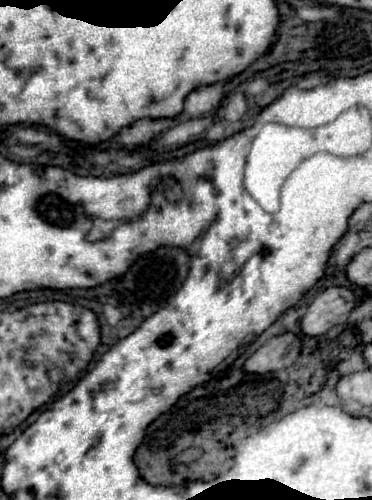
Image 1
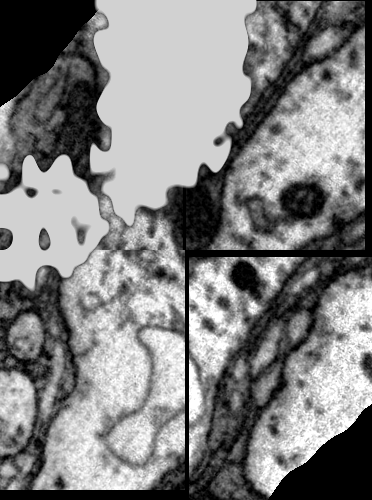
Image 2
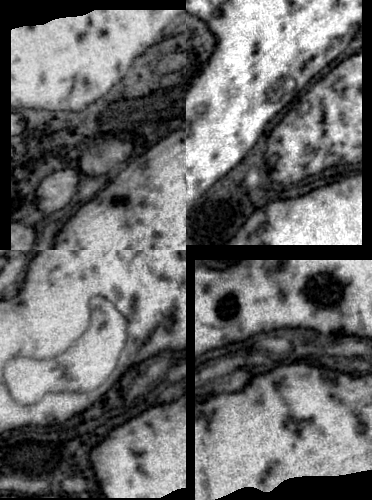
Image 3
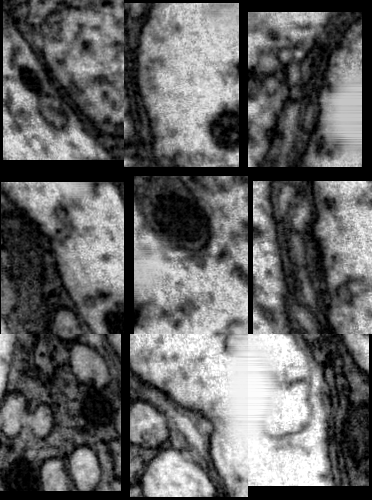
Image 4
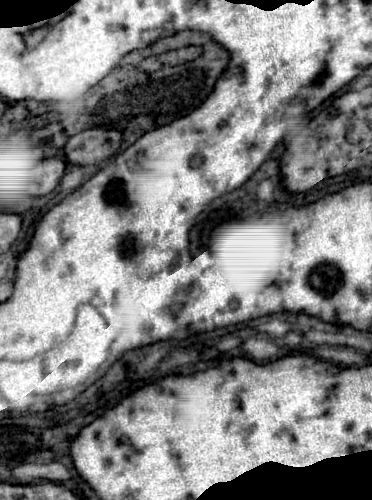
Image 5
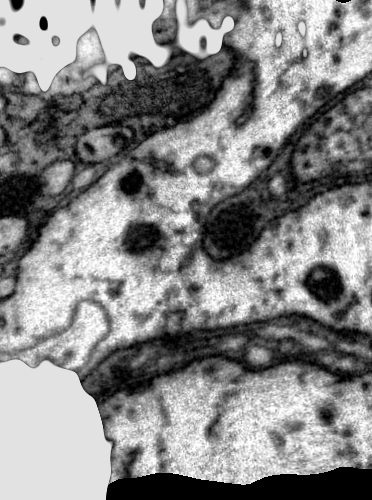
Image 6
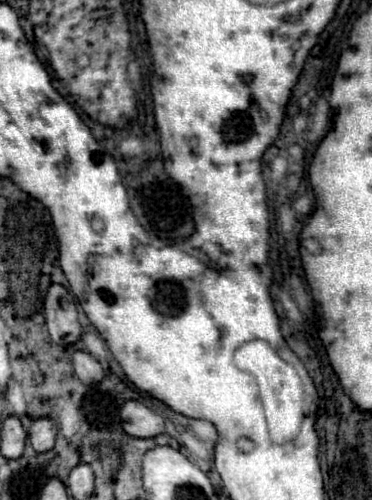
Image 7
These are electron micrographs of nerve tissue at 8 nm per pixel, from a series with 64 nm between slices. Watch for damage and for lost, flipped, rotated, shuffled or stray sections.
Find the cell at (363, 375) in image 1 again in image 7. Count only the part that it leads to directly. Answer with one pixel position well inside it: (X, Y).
(13, 439)

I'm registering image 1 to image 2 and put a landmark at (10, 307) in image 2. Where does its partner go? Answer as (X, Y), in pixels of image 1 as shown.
(366, 296)

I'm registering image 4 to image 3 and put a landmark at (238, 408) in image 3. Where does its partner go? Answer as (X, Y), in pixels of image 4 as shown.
(345, 247)

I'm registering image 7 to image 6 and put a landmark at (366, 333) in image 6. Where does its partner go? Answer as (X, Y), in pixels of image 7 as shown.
(290, 97)

